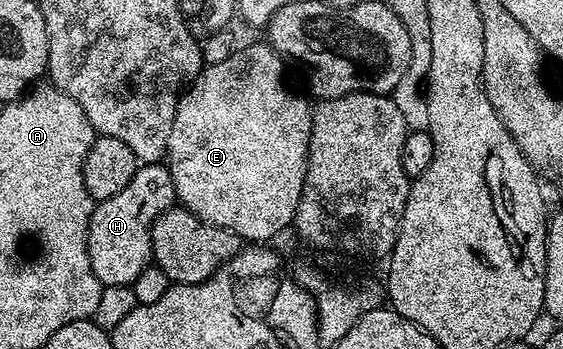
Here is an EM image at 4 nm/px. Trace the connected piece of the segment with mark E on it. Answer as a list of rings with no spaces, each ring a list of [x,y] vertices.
[[[256,40],[252,46],[243,48],[221,63],[205,65],[200,71],[200,75],[192,81],[192,85],[185,89],[180,96],[180,103],[174,112],[174,128],[170,128],[170,140],[168,141],[168,153],[166,155],[166,165],[168,171],[172,173],[174,188],[179,205],[190,211],[194,216],[198,216],[204,222],[214,224],[218,228],[226,228],[234,232],[245,243],[248,244],[268,244],[271,238],[276,238],[284,229],[291,227],[296,221],[296,209],[298,200],[302,196],[302,184],[306,180],[308,171],[308,145],[310,144],[310,132],[312,131],[312,106],[309,99],[303,93],[295,94],[288,87],[288,82],[284,79],[285,59],[281,58],[267,41]]]

